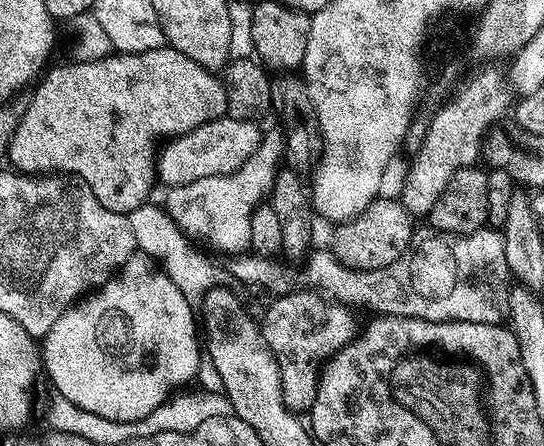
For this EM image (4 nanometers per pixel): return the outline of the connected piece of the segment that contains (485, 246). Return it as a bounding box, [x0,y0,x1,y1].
[432,226,509,325]

